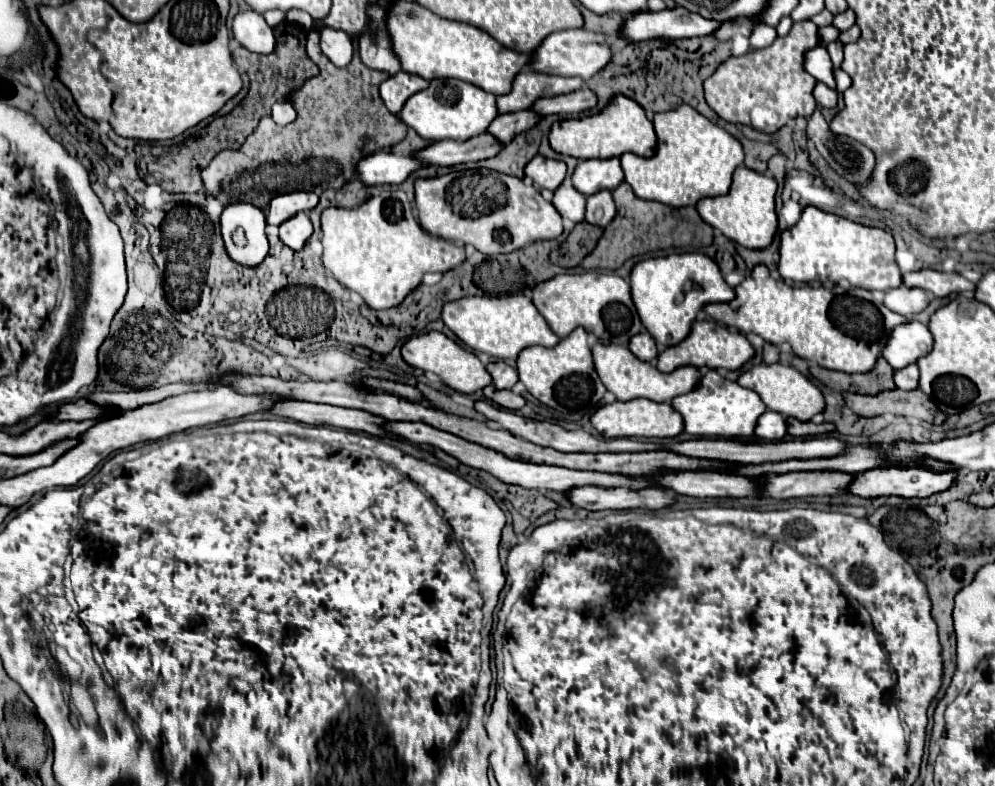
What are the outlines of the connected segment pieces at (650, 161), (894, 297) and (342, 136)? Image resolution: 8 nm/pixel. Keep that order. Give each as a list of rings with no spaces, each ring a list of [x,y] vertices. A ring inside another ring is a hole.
[[[678,105],[674,111],[656,113],[654,129],[658,145],[652,157],[638,157],[636,153],[620,155],[624,179],[632,185],[636,197],[678,207],[696,205],[704,197],[728,193],[732,173],[744,161],[742,145],[728,131],[700,115],[696,109],[690,109],[690,105]]]
[[[900,285],[896,289],[888,289],[884,293],[882,303],[894,313],[900,313],[904,317],[912,317],[912,315],[926,309],[928,299],[922,289],[906,289],[904,285]]]
[[[312,29],[308,37],[308,57],[320,67],[320,75],[308,79],[302,87],[294,89],[290,93],[290,103],[294,105],[298,117],[286,127],[276,125],[272,119],[262,119],[256,131],[246,137],[244,145],[240,149],[226,149],[218,153],[206,169],[202,169],[202,183],[206,195],[212,195],[214,199],[222,201],[224,205],[246,201],[256,205],[258,209],[266,211],[270,199],[282,193],[292,193],[292,191],[314,191],[322,193],[328,187],[340,189],[344,183],[354,179],[354,167],[356,163],[366,157],[376,153],[378,147],[392,147],[398,141],[402,141],[408,133],[408,127],[392,115],[386,105],[382,105],[382,97],[378,93],[378,87],[382,81],[388,79],[388,73],[368,69],[360,63],[358,55],[354,55],[352,63],[344,69],[332,65],[326,55],[322,55],[318,47],[318,31]]]

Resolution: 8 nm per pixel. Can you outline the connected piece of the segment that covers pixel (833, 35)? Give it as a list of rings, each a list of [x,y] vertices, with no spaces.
[[[833,25],[819,28],[819,37],[822,45],[826,46],[828,43],[835,41],[839,37],[839,30]]]

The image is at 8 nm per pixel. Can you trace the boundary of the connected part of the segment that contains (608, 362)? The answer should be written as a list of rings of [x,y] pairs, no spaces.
[[[596,343],[592,347],[592,357],[594,357],[594,367],[596,367],[598,377],[604,381],[606,389],[616,395],[618,401],[630,401],[630,399],[644,397],[644,399],[652,399],[656,403],[668,403],[674,397],[692,391],[700,381],[700,371],[696,367],[686,365],[672,373],[662,373],[654,365],[636,359],[626,347],[612,345],[612,343],[610,345]]]

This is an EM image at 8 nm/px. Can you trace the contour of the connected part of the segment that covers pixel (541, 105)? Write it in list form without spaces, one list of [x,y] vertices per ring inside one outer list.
[[[582,87],[582,89],[566,93],[566,95],[536,101],[532,105],[532,111],[542,117],[542,115],[550,115],[550,113],[578,113],[578,111],[586,111],[594,105],[596,105],[596,95],[590,89]]]

